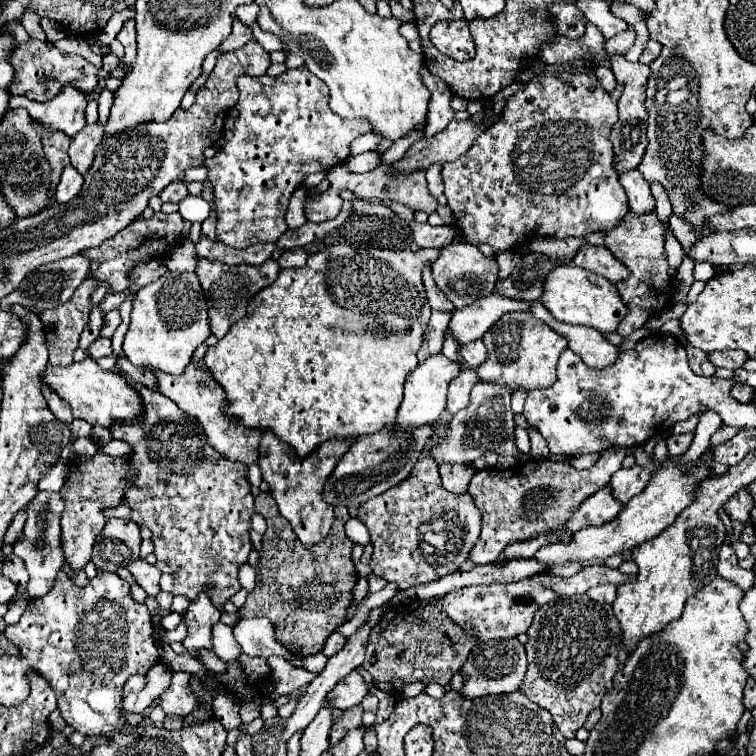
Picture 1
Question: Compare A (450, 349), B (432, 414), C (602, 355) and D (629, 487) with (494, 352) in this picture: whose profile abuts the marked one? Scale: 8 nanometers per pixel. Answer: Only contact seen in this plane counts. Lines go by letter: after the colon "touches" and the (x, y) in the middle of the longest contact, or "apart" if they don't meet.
A: apart
B: apart
C: touches (550, 327)
D: apart

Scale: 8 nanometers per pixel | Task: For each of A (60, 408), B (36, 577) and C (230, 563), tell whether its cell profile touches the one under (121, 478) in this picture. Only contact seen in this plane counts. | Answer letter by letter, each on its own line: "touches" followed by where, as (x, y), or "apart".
A: apart
B: touches (60, 526)
C: touches (134, 477)

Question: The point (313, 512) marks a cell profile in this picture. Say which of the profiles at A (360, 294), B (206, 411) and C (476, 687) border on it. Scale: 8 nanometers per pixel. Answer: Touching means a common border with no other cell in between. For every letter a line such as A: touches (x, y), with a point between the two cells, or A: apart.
A: touches (295, 449)
B: touches (258, 446)
C: apart

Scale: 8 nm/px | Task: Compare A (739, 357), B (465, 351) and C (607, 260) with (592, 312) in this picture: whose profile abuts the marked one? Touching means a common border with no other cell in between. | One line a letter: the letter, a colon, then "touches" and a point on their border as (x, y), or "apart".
A: apart
B: apart
C: touches (594, 272)

